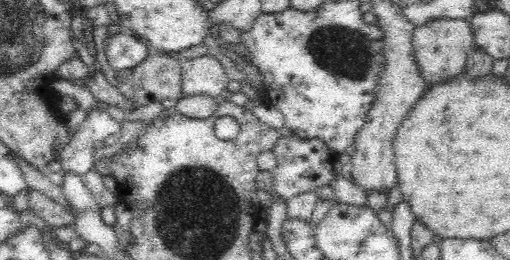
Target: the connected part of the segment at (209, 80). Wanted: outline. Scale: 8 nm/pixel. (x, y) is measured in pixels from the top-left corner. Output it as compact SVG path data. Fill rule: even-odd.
M204 54L181 61L181 96L219 96L227 88L228 75L216 57Z

